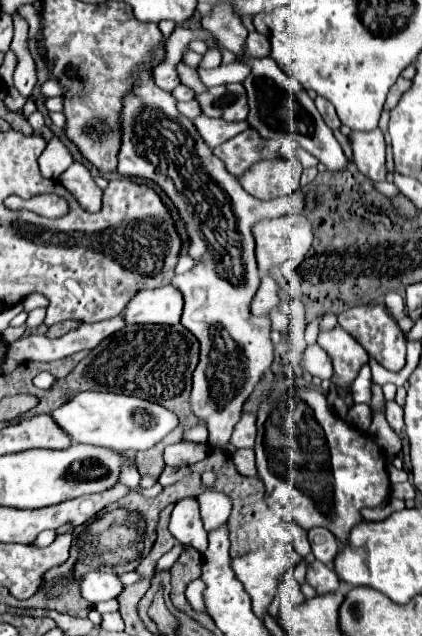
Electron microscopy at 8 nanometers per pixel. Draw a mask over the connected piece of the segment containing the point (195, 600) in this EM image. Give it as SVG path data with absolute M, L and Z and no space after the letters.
M195 578L193 582L189 582L185 594L187 594L187 600L189 600L189 604L191 604L193 610L207 614L207 606L205 606L205 602L203 602L203 590L205 590L203 580L201 580L201 578Z

